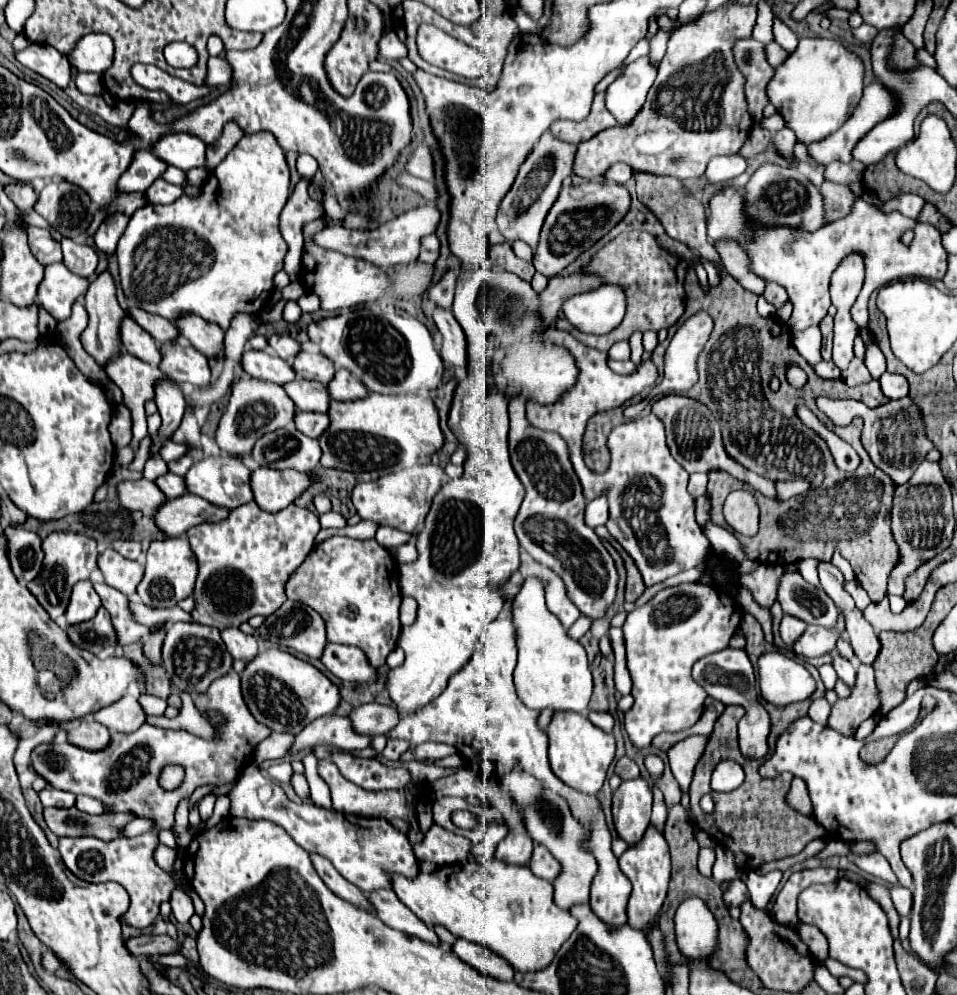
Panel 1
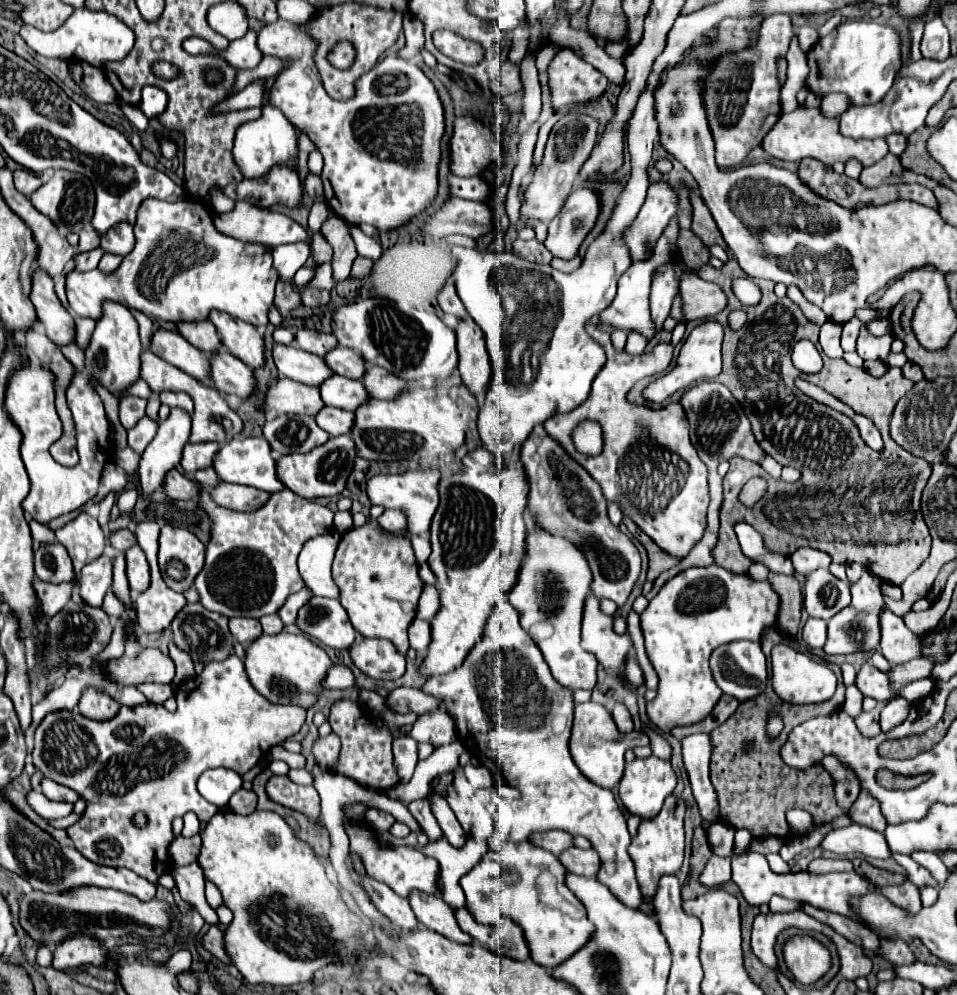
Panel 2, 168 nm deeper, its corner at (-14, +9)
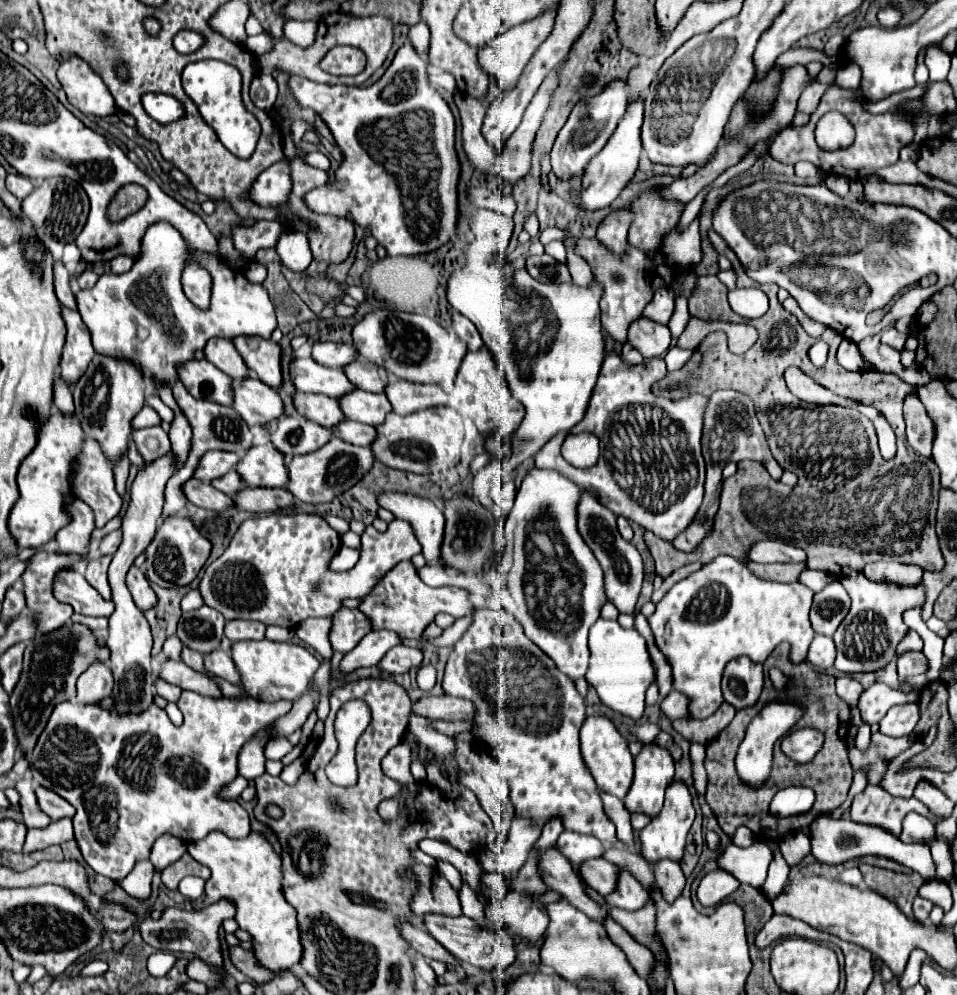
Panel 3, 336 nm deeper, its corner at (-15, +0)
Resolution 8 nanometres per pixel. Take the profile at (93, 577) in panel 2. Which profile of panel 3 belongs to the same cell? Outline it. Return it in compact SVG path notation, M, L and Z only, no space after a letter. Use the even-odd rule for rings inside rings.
M102 555L98 559L88 561L86 569L86 581L102 595L102 599L110 599L110 585L108 585L108 565L110 565L108 555Z

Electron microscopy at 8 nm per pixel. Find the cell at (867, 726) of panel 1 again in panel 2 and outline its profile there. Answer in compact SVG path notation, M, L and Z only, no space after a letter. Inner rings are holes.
M897 698L897 700L891 700L889 704L885 704L881 710L881 730L889 732L891 728L905 722L905 718L909 716L909 708L911 708L911 704L903 698Z

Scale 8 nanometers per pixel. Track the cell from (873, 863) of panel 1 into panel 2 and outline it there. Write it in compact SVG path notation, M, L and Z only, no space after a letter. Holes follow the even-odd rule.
M895 854L895 862L901 864L905 870L907 870L907 876L909 880L917 886L917 888L923 888L923 886L933 886L937 888L937 880L931 876L931 872L923 866L919 866L917 862L913 862L911 856L903 856L903 854Z

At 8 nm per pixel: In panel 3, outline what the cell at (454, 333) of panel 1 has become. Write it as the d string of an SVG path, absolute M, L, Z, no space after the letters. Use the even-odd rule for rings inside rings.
M482 347L480 351L468 351L466 353L466 357L460 365L458 377L456 377L456 389L454 391L460 399L462 409L474 419L478 431L484 437L492 435L492 437L506 439L512 435L512 431L518 427L518 423L524 417L524 409L520 407L520 403L516 403L512 399L508 385L506 385L506 379L500 373L498 365L494 363L494 359L486 347Z

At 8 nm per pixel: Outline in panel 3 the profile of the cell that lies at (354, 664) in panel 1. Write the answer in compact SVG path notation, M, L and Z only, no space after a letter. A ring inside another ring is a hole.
M396 645L384 655L384 659L380 659L378 667L380 667L380 671L384 671L388 675L400 675L400 673L408 673L412 667L418 667L420 661L422 661L420 649Z

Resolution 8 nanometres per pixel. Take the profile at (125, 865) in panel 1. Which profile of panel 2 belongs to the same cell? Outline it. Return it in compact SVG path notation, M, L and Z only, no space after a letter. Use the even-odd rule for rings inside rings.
M231 654L225 660L207 664L199 676L193 676L191 680L183 682L177 688L175 696L177 712L173 714L157 704L141 704L133 708L121 706L115 718L99 722L85 718L79 712L59 710L47 714L35 730L35 768L43 772L43 776L55 780L57 784L69 786L81 798L87 798L87 808L83 816L67 828L73 846L95 864L123 866L143 878L151 878L151 882L157 882L159 878L159 864L163 864L163 872L169 870L165 868L165 854L163 860L157 858L157 840L163 840L163 848L171 844L171 822L177 816L193 812L199 820L209 820L217 812L231 812L229 806L217 808L213 804L207 804L207 800L197 792L197 778L205 770L219 766L231 770L251 770L251 766L255 766L255 762L259 762L271 746L279 744L285 738L291 738L305 724L305 708L289 704L271 704L267 698L263 698L251 686L245 674L245 666L235 654ZM137 812L145 812L147 816L147 824L143 828L137 828L133 824L133 816Z

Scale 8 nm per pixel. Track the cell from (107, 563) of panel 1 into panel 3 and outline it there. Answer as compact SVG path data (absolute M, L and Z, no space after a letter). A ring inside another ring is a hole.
M136 565L130 567L128 577L126 577L126 585L128 585L128 589L130 589L132 597L134 597L134 603L142 611L146 611L146 609L150 609L150 607L156 605L156 593L152 591L148 579L144 577L144 573Z

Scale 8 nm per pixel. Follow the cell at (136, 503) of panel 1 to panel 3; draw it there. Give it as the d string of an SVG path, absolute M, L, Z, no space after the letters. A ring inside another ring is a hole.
M188 479L188 483L184 483L182 491L190 503L194 503L196 507L202 507L202 509L224 511L234 505L228 495L210 487L210 483L202 483L198 479Z

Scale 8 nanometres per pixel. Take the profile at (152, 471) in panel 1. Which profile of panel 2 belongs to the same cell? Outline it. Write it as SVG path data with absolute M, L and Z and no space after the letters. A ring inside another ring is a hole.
M207 487L201 489L199 504L211 514L215 530L211 530L205 566L195 582L201 582L203 606L211 612L221 612L227 618L261 618L265 614L275 614L289 594L299 592L305 586L297 570L297 556L303 544L333 530L333 512L329 508L309 502L291 490L271 494L269 502L255 512L235 512L217 506L211 488Z

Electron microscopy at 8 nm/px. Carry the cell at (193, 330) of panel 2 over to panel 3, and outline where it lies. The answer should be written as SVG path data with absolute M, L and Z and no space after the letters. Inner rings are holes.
M210 339L204 347L204 355L212 365L216 365L232 379L244 379L248 375L248 367L230 339Z

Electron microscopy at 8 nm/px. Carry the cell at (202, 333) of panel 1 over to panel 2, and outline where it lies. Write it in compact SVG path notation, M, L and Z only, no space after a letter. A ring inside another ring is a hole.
M213 310L209 320L217 326L223 346L231 354L235 354L251 368L261 368L265 364L265 342L255 326L243 320L235 320L233 316L219 310Z

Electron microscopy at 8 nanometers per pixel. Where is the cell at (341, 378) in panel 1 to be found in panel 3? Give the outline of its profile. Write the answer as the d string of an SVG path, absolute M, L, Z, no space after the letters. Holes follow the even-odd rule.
M402 379L390 381L384 393L392 403L392 411L398 415L408 415L426 407L448 403L446 393L438 385L418 385Z

